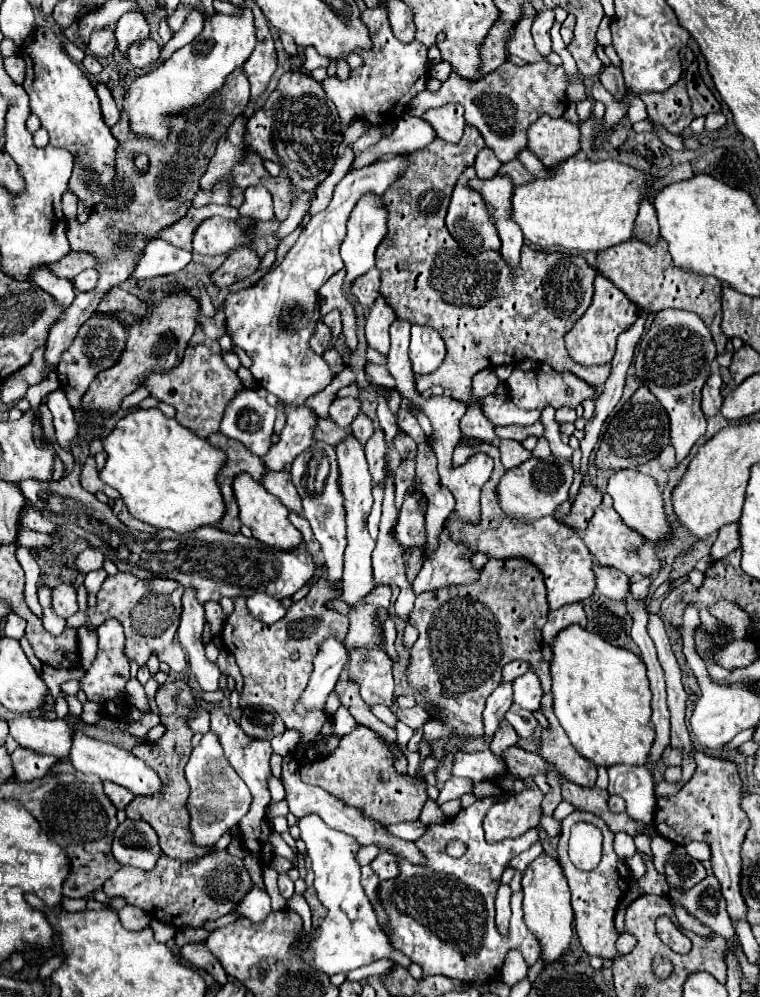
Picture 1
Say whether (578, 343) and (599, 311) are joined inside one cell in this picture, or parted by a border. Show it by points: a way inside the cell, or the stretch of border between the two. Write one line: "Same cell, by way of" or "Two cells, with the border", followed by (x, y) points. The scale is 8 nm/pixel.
Same cell, by way of (590, 328)

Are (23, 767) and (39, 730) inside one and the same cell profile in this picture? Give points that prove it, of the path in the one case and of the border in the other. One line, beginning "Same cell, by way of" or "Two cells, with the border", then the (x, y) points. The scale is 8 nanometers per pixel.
Two cells, with the border (19, 745), (42, 754), (51, 754), (56, 756), (56, 758), (63, 758), (64, 760)

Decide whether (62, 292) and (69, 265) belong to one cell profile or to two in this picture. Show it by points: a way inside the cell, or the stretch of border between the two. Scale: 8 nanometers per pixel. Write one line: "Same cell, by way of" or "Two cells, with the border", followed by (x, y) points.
Two cells, with the border (44, 267), (49, 270), (49, 273), (53, 274), (53, 277), (65, 278), (72, 281)

